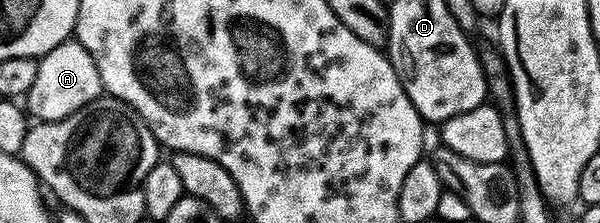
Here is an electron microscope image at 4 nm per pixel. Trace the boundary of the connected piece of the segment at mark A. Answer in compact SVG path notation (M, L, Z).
M68 38L38 57L37 78L33 86L29 86L25 97L25 108L36 121L60 120L69 118L77 110L89 106L92 102L104 95L101 74L97 74L97 66L78 40Z

